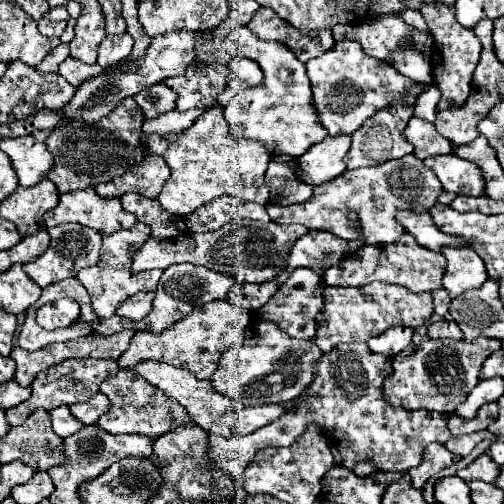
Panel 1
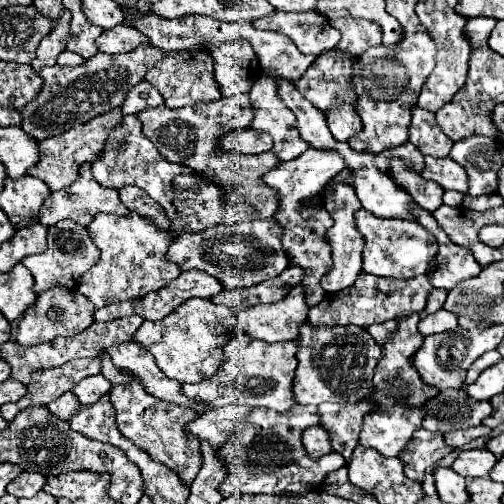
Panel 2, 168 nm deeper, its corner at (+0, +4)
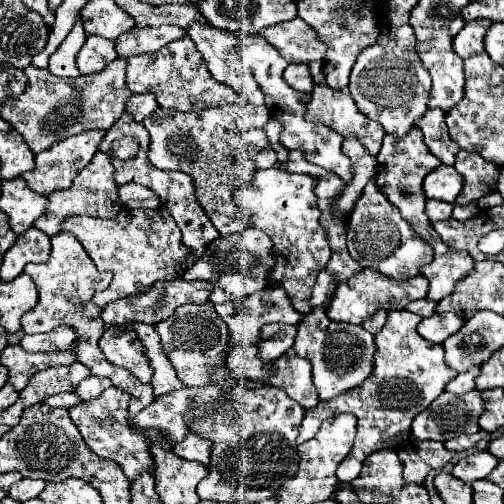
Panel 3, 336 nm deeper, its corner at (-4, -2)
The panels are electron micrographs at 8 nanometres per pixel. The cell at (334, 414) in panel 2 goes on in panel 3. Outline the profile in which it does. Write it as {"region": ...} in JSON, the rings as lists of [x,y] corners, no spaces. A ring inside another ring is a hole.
{"region":[[[389,311],[385,327],[375,335],[377,351],[375,351],[375,367],[371,377],[367,377],[355,391],[347,391],[347,395],[339,395],[339,399],[331,399],[327,403],[319,403],[311,411],[307,411],[303,419],[303,427],[299,433],[299,443],[311,439],[315,431],[319,429],[319,423],[323,419],[331,419],[339,413],[351,413],[357,417],[357,435],[353,449],[349,451],[347,459],[339,463],[337,479],[351,483],[357,479],[363,459],[383,447],[391,435],[399,431],[409,431],[413,419],[425,411],[435,397],[445,391],[445,383],[455,377],[455,371],[451,371],[443,361],[443,347],[435,345],[427,339],[423,339],[415,323],[419,323],[421,317],[409,311]]]}

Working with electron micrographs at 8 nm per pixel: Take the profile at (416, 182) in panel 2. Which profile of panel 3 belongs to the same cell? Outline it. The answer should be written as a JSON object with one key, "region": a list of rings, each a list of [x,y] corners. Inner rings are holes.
{"region":[[[427,199],[425,213],[427,213],[427,217],[431,221],[449,219],[451,217],[451,211],[453,211],[453,205],[451,203],[443,203],[443,201],[437,201],[437,199]]]}

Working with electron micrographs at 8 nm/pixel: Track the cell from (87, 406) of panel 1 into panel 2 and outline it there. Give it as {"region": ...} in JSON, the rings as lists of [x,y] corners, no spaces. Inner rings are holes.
{"region":[[[103,375],[85,377],[73,389],[73,393],[77,395],[81,405],[91,405],[91,403],[99,401],[99,397],[103,397],[107,391],[111,391],[111,383]]]}

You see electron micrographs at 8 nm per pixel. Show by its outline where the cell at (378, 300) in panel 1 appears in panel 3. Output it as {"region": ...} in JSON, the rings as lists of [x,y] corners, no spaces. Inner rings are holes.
{"region":[[[363,269],[363,271],[359,271],[359,275],[355,275],[355,279],[349,279],[347,283],[341,283],[337,287],[335,297],[331,299],[331,303],[327,307],[327,317],[331,321],[361,325],[365,319],[373,317],[379,309],[385,309],[385,311],[405,309],[411,301],[425,299],[427,291],[429,291],[429,283],[423,275],[417,275],[415,279],[409,279],[409,281],[393,281],[393,279],[387,279],[379,271]]]}

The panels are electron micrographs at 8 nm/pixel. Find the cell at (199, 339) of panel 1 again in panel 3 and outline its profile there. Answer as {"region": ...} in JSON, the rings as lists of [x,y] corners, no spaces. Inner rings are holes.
{"region":[[[187,303],[175,309],[175,313],[163,323],[155,325],[161,337],[163,353],[169,357],[177,377],[187,387],[205,387],[211,383],[213,373],[227,363],[229,331],[213,309],[213,303]]]}

